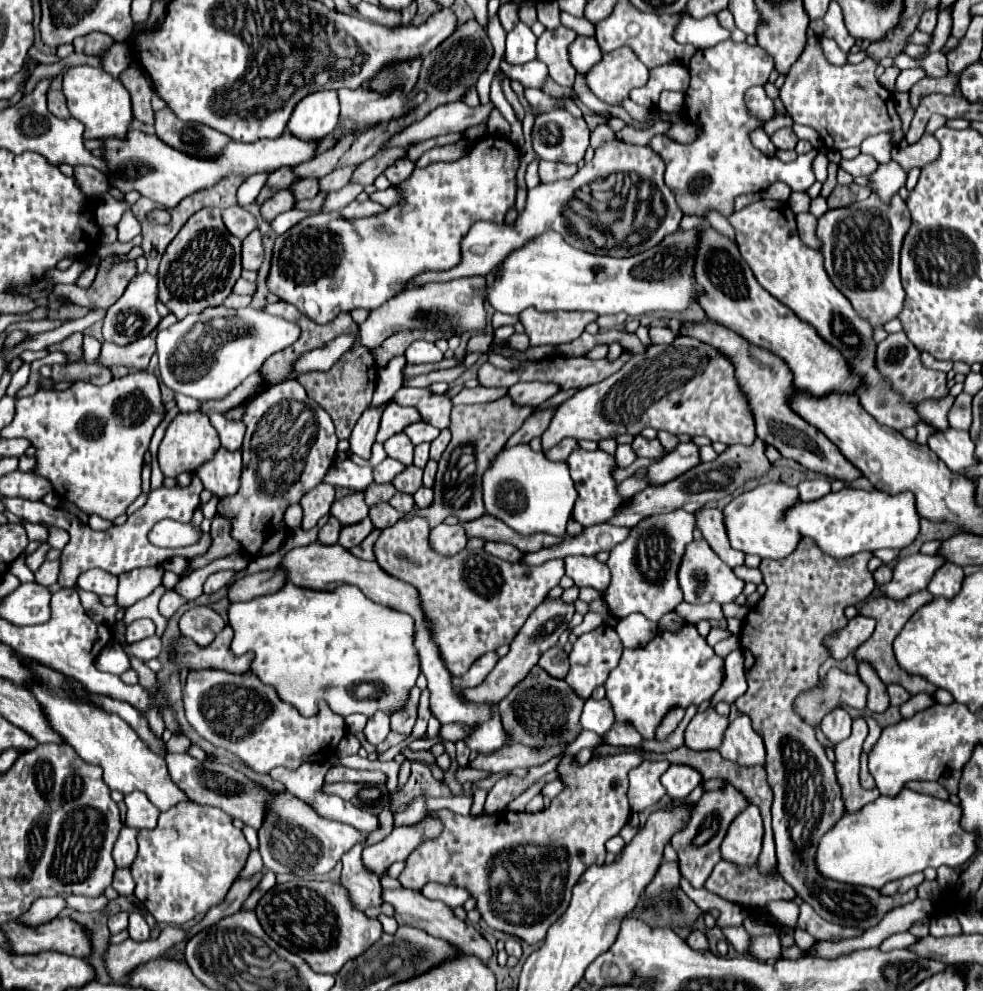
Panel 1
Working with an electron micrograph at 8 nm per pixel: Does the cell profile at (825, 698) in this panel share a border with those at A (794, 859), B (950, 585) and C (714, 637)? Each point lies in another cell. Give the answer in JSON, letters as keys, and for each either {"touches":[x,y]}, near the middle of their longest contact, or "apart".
{"A":{"touches":[801,717]},"B":"apart","C":"apart"}

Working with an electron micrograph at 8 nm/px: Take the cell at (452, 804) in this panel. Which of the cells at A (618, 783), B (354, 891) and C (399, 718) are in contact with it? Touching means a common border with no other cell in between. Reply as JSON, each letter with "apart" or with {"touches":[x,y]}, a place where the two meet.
{"A":{"touches":[451,811]},"B":"apart","C":"apart"}

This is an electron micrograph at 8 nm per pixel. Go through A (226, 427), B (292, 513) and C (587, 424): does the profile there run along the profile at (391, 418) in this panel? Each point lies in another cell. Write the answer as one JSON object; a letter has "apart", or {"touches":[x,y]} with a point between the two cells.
{"A":"apart","B":"apart","C":"apart"}

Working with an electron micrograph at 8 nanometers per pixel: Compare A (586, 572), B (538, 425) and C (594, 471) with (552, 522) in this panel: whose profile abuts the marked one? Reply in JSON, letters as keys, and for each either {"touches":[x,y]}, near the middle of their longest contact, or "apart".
{"A":"apart","B":{"touches":[516,443]},"C":{"touches":[573,485]}}

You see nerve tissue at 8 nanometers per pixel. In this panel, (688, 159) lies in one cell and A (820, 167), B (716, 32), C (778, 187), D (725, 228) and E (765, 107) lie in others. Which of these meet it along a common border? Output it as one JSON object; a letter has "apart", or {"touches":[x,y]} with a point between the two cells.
{"A":{"touches":[811,166]},"B":{"touches":[713,45]},"C":{"touches":[777,181]},"D":{"touches":[716,211]},"E":{"touches":[745,104]}}

